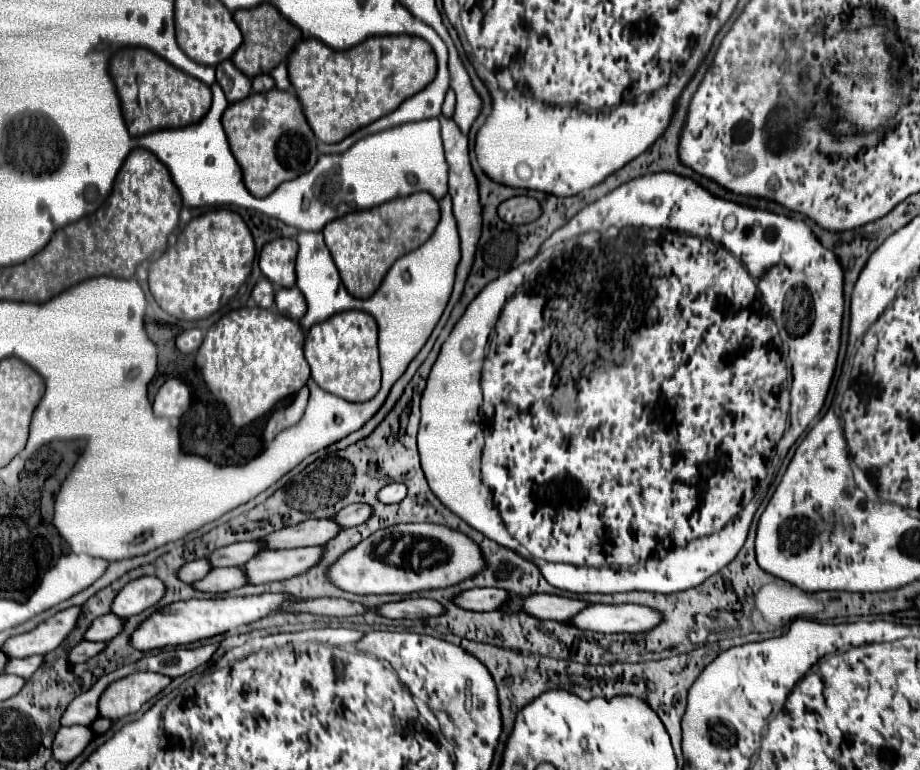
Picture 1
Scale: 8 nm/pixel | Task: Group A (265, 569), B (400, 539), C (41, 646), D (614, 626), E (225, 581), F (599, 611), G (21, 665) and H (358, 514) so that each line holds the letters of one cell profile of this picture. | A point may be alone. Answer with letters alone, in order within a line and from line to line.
A
B
C
D F
E
G
H

